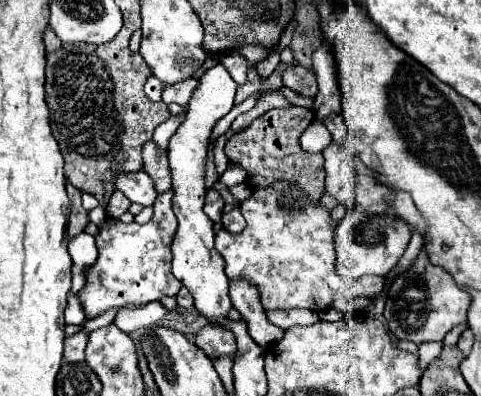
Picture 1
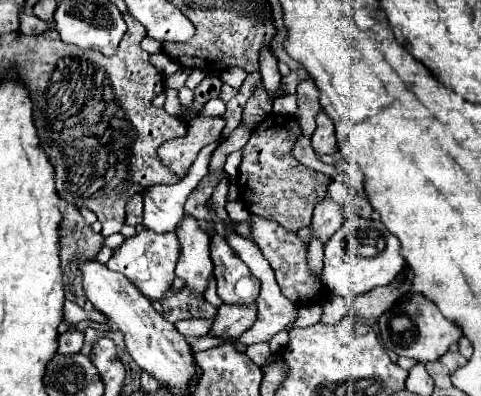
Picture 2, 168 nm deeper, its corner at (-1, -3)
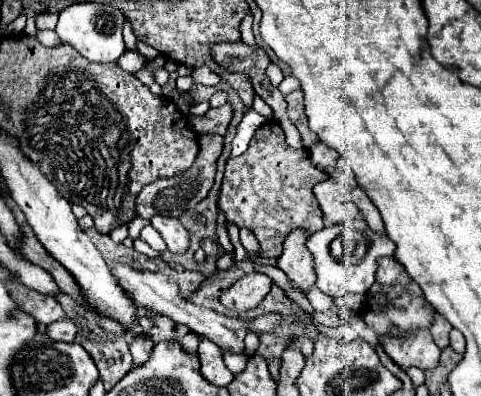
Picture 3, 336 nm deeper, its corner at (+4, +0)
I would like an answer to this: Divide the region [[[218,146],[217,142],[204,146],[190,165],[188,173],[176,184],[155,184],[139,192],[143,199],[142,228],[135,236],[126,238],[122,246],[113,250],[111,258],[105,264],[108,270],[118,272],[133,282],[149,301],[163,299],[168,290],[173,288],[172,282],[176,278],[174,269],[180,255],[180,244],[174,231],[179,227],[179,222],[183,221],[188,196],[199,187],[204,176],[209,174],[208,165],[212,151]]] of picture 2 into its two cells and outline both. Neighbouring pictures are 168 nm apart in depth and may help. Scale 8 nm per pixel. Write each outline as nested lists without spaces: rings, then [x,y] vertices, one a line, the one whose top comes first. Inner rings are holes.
[[[217,142],[204,146],[197,155],[196,160],[194,160],[194,163],[190,165],[188,173],[184,177],[181,177],[181,180],[176,184],[155,184],[147,186],[143,188],[143,191],[139,192],[143,199],[142,228],[147,227],[157,233],[169,233],[174,232],[179,227],[179,222],[183,221],[187,198],[194,189],[199,187],[199,182],[202,181],[204,176],[209,174],[208,165],[212,151],[218,146]]]
[[[147,227],[138,230],[131,238],[126,238],[118,248],[113,250],[111,258],[106,262],[108,270],[118,272],[133,282],[134,286],[150,300],[163,299],[168,290],[173,288],[176,278],[174,273],[180,255],[180,244],[175,232],[157,233]]]

